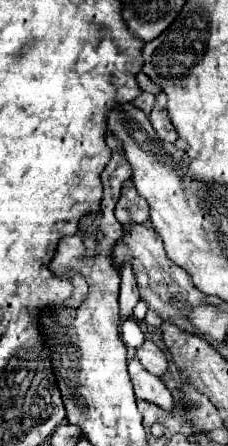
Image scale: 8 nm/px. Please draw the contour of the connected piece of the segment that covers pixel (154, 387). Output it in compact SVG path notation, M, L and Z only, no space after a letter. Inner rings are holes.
M131 358L131 362L129 362L129 374L131 374L133 386L135 386L135 396L139 400L153 402L153 404L161 406L167 412L175 410L175 400L173 400L171 392L165 388L163 380L155 378L153 374L149 374L141 366L141 362L137 358Z

